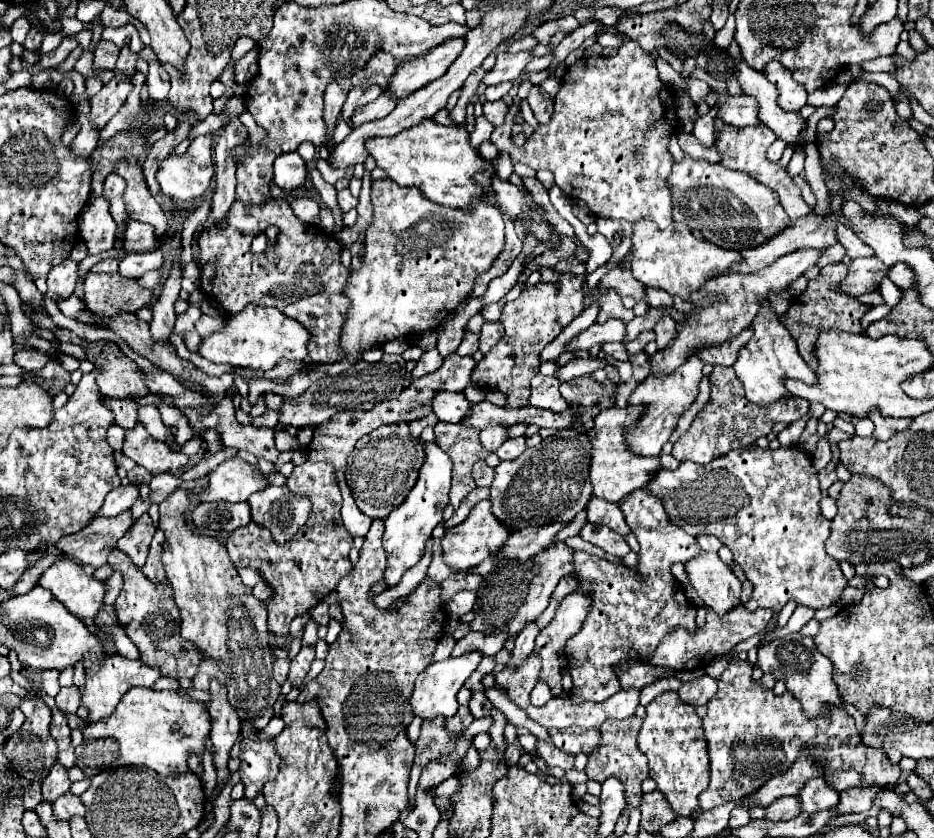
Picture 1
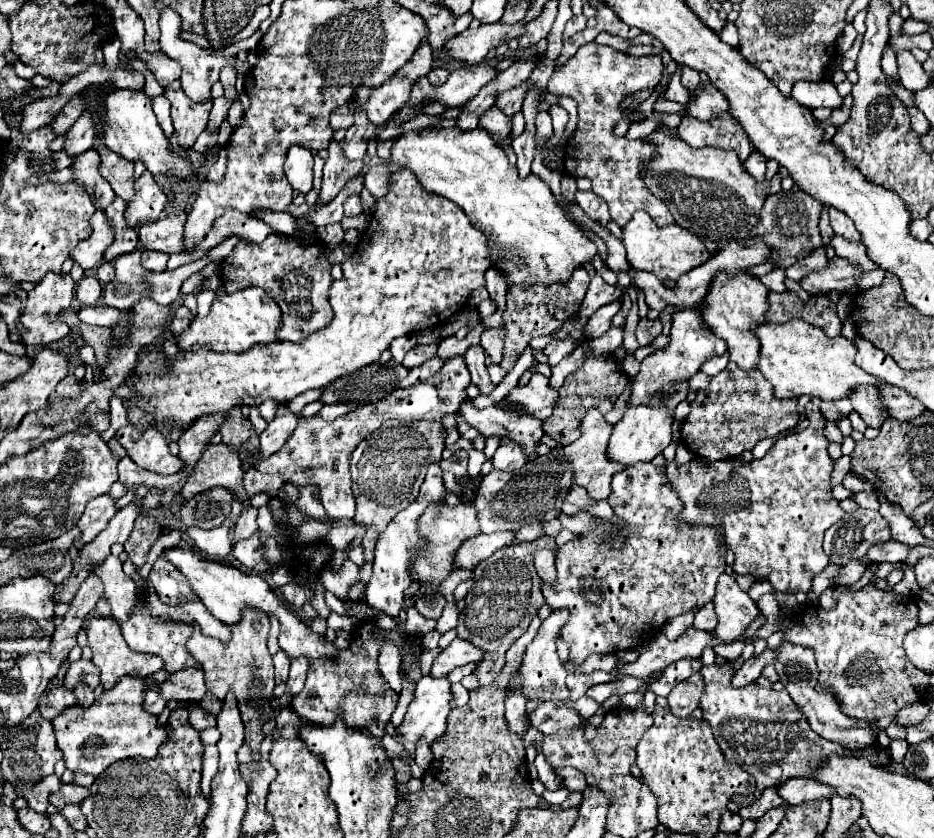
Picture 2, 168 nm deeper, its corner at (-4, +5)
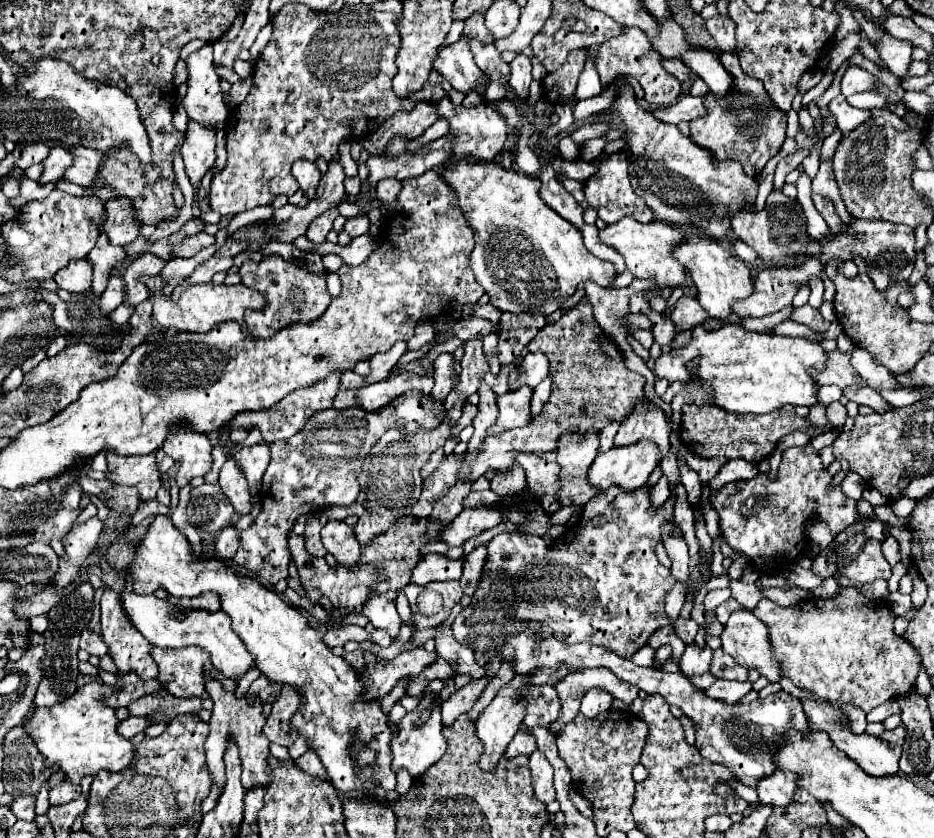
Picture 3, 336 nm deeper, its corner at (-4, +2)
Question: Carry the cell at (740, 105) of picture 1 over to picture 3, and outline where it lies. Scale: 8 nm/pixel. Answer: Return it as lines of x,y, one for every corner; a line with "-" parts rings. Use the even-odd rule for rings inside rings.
684,95
682,99
678,99
672,107
660,107
654,111
656,119
664,121
664,123
672,123
678,125
680,121
692,121
698,119
700,115
704,115
706,107
704,107
704,97
694,97
694,95

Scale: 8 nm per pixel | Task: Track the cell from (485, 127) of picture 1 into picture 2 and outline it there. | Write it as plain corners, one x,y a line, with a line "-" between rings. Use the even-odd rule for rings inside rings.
521,84
510,91
498,95
494,106
500,108
504,114
511,118
522,110
522,104
528,91
529,87
527,89
527,86

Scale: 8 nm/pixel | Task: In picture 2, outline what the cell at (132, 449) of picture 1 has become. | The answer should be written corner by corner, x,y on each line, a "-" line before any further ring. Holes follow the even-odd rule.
124,426
118,430
116,438
140,468
156,474
164,474
164,476
180,470
178,456
172,456
168,452
168,442
156,428
146,428
138,442
130,440
130,432
132,432
132,426

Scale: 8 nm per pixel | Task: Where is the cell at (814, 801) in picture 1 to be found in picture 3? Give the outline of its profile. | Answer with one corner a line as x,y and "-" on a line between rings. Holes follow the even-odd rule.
774,771
770,777
760,779
758,783
758,801
778,807
792,803
792,795
798,789
798,775
788,771

